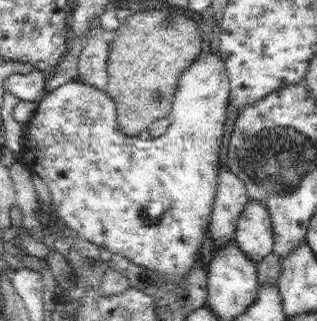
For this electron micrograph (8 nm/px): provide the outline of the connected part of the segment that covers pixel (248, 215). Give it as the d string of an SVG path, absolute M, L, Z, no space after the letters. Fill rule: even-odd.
M256 199L248 201L240 213L235 239L238 247L256 264L274 250L272 223L266 204Z

